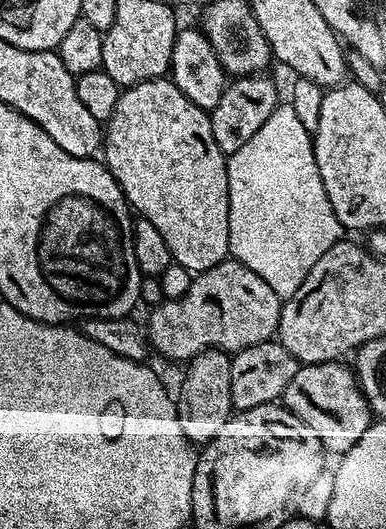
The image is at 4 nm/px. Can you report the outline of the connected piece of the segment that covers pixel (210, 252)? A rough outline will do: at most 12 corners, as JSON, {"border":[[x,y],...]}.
{"border":[[170,78],[125,87],[102,160],[199,274],[229,259],[228,162]]}

